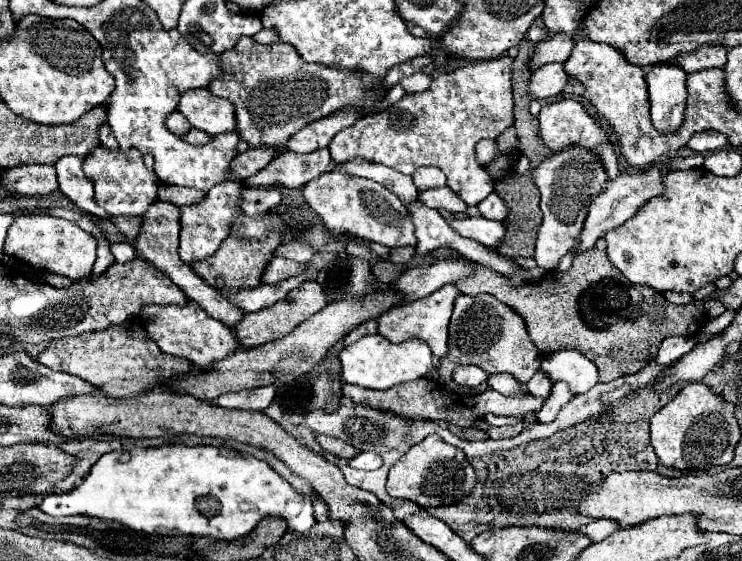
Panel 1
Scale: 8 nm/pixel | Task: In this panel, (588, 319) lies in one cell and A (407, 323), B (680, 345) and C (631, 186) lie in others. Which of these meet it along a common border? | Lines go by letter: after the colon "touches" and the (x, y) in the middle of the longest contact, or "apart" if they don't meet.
A: touches (458, 288)
B: touches (671, 336)
C: touches (589, 248)

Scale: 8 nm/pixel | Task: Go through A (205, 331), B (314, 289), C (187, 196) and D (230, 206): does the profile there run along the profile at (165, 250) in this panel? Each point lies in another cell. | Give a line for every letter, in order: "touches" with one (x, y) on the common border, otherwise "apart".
A: touches (210, 314)
B: touches (239, 322)
C: touches (168, 202)
D: touches (179, 238)

